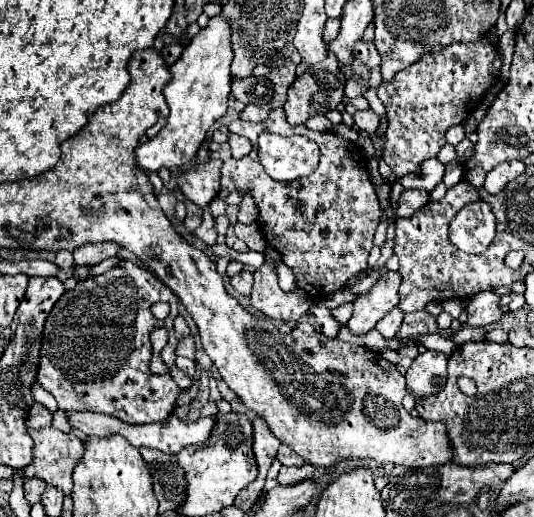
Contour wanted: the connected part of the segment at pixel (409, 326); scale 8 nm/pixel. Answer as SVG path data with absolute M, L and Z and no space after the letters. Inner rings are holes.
M423 309L423 311L405 313L403 325L401 325L399 333L395 335L395 339L399 339L399 341L411 341L415 345L417 339L419 339L419 335L429 335L429 333L439 333L441 337L447 337L447 339L455 335L453 329L439 329L437 327L437 319Z

